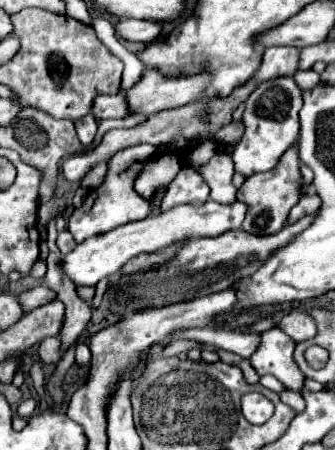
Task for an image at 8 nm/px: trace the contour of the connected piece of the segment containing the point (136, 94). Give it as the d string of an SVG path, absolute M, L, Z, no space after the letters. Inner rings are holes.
M145 70L141 80L125 90L127 106L131 106L131 114L157 114L159 110L185 106L201 96L201 92L209 86L207 76L191 76L191 78L165 78L157 70Z

